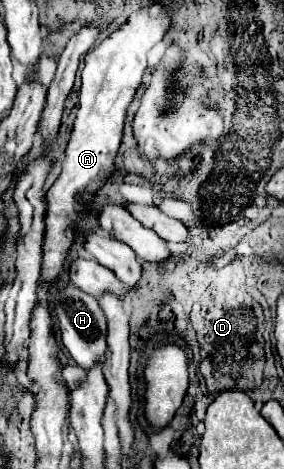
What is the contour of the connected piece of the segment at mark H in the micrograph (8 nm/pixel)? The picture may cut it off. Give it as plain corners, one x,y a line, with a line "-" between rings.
67,287
55,297
55,313
59,319
59,329
63,337
63,345
75,359
75,363
89,371
95,365
105,363
105,351
107,351
107,319
103,315
103,309
95,297
89,297
87,293
81,293
75,287

